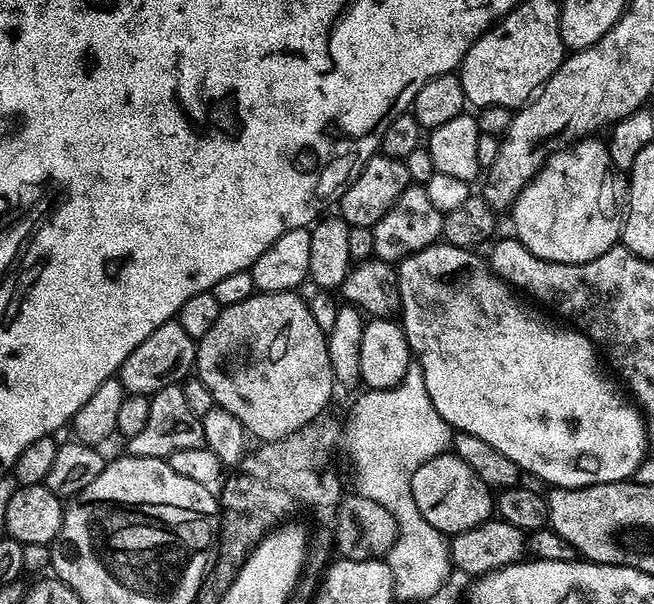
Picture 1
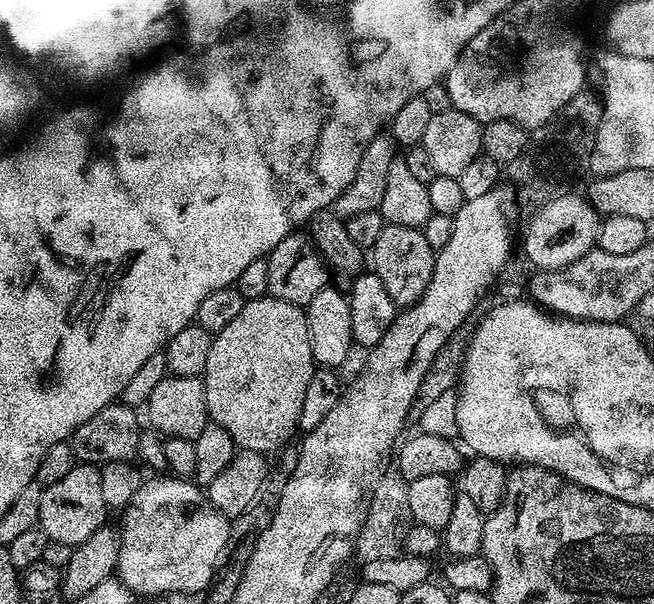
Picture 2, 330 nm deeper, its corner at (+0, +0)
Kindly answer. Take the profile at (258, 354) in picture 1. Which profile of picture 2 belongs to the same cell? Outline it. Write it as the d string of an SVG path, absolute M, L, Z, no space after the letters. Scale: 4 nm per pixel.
M266 295L257 300L245 300L241 312L227 324L226 330L213 335L210 358L206 358L202 377L208 418L230 434L237 449L271 454L300 428L302 402L306 402L306 386L310 386L314 371L312 343L304 314L301 305Z

